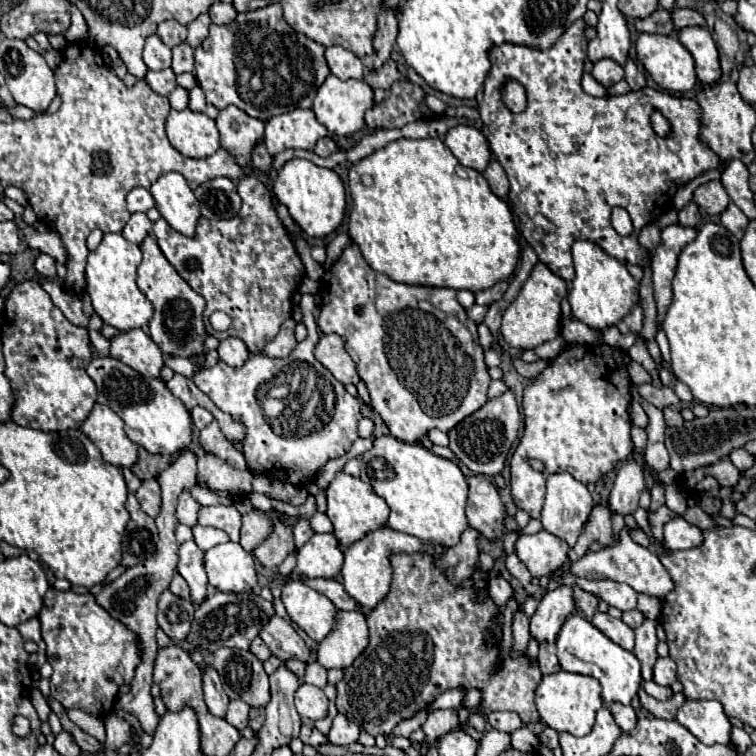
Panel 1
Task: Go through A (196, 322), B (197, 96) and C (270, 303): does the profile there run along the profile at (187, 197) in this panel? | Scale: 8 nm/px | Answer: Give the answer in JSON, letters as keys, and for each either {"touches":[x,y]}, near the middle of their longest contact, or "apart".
{"A":"apart","B":"apart","C":{"touches":[181,232]}}

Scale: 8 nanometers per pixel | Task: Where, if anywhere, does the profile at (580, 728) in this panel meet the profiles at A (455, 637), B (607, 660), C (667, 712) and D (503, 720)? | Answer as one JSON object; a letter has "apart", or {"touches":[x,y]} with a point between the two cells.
{"A":{"touches":[534,699]},"B":{"touches":[591,676]},"C":"apart","D":"apart"}

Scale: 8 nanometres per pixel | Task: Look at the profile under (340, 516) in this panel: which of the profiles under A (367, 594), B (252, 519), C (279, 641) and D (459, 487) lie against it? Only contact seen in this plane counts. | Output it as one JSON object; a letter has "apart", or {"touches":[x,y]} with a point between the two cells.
{"A":{"touches":[365,534]},"B":"apart","C":"apart","D":{"touches":[379,496]}}

